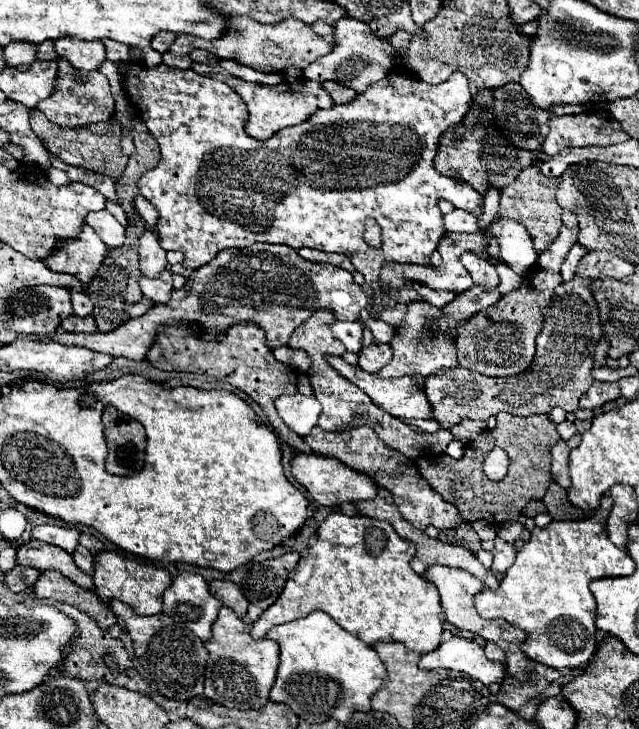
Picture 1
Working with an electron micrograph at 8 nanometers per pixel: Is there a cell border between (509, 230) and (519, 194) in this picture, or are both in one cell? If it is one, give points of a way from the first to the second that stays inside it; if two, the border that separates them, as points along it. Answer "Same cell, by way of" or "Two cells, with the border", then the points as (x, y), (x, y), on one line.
Two cells, with the border (496, 218), (511, 218), (523, 224), (529, 230), (535, 251), (539, 254)

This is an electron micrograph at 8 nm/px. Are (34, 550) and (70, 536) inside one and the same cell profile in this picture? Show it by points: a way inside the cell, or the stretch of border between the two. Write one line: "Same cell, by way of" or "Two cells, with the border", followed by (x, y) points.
Two cells, with the border (30, 539), (39, 540), (43, 543), (48, 543), (49, 545), (56, 545), (57, 547), (60, 547), (61, 549), (67, 551), (67, 553), (72, 554)

